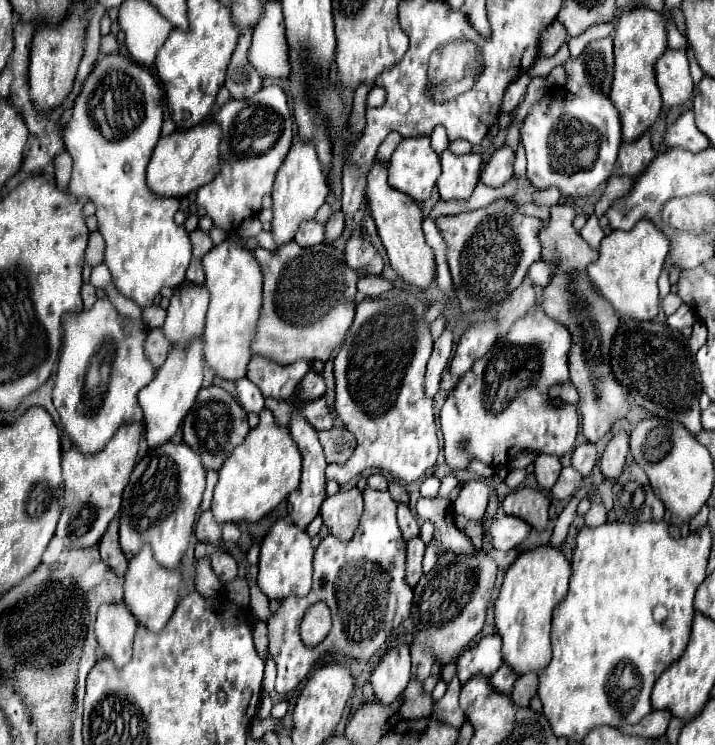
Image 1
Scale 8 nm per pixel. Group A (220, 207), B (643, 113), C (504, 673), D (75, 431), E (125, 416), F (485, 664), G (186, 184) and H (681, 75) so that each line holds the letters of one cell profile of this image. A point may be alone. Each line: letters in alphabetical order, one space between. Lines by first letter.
A
B
C
D E
F
G
H

